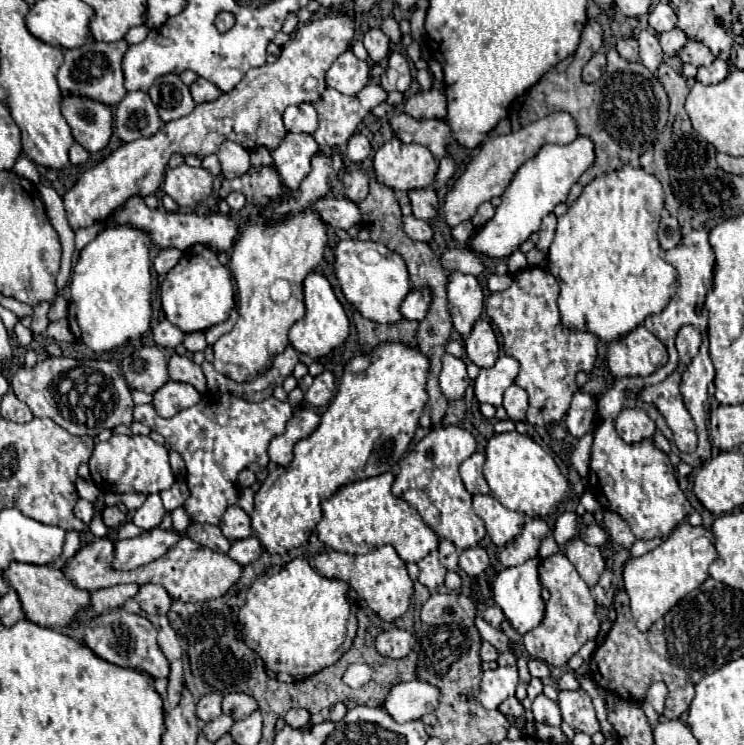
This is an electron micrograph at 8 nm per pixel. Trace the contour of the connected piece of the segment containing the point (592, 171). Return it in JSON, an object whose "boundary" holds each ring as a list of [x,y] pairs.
{"boundary":[[[587,21],[581,35],[581,43],[575,51],[573,63],[563,75],[549,71],[533,85],[527,93],[513,101],[508,110],[512,131],[525,127],[529,121],[537,121],[555,111],[565,111],[577,121],[579,135],[589,137],[595,145],[595,163],[579,177],[579,183],[585,187],[591,179],[603,175],[603,171],[615,169],[623,163],[639,163],[639,157],[645,151],[651,151],[657,137],[663,133],[669,115],[669,99],[655,75],[645,69],[641,63],[629,63],[619,57],[615,49],[607,53],[607,71],[595,83],[585,83],[581,79],[581,69],[601,45],[601,25],[597,21]]]}

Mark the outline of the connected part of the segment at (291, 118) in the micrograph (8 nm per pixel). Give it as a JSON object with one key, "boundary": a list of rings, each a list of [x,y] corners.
{"boundary":[[[311,103],[291,105],[283,113],[283,123],[291,133],[313,133],[317,129],[317,111]]]}

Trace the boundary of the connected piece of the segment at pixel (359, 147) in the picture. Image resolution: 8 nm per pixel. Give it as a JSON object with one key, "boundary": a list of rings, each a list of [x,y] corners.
{"boundary":[[[355,133],[351,139],[349,139],[349,143],[347,143],[347,159],[351,161],[351,163],[361,163],[363,159],[367,159],[367,155],[369,155],[369,151],[371,151],[371,145],[369,145],[369,139],[365,137],[365,135],[361,135],[361,133]]]}

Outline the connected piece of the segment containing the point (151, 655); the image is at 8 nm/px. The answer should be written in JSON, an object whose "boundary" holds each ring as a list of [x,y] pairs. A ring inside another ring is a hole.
{"boundary":[[[125,609],[101,613],[93,619],[89,619],[87,623],[83,623],[81,643],[85,643],[85,647],[89,647],[97,657],[101,657],[113,665],[145,671],[155,679],[169,677],[169,661],[157,645],[157,629],[143,615],[127,613]]]}

